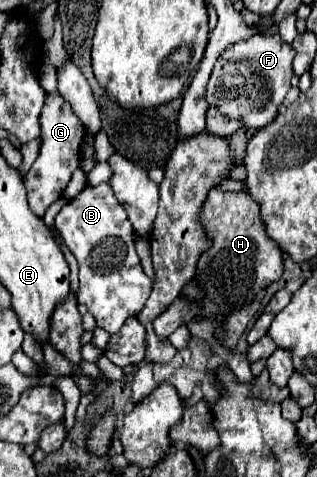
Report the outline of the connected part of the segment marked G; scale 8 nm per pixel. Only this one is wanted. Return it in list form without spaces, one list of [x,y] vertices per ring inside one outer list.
[[[58,92],[48,94],[44,110],[40,112],[40,152],[28,176],[24,178],[24,186],[28,190],[28,204],[36,216],[42,218],[46,208],[62,196],[66,184],[72,178],[72,172],[80,166],[80,144],[84,140],[84,134],[84,124],[74,114],[70,104]]]

